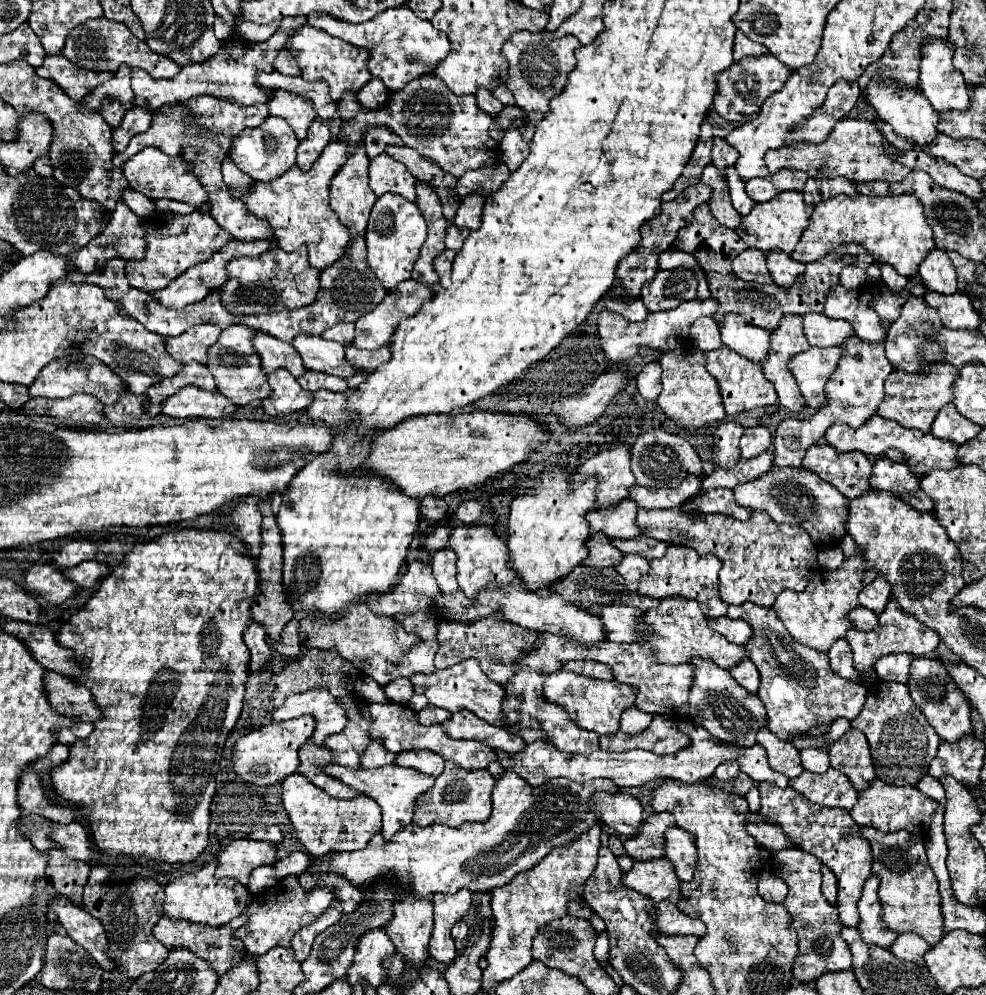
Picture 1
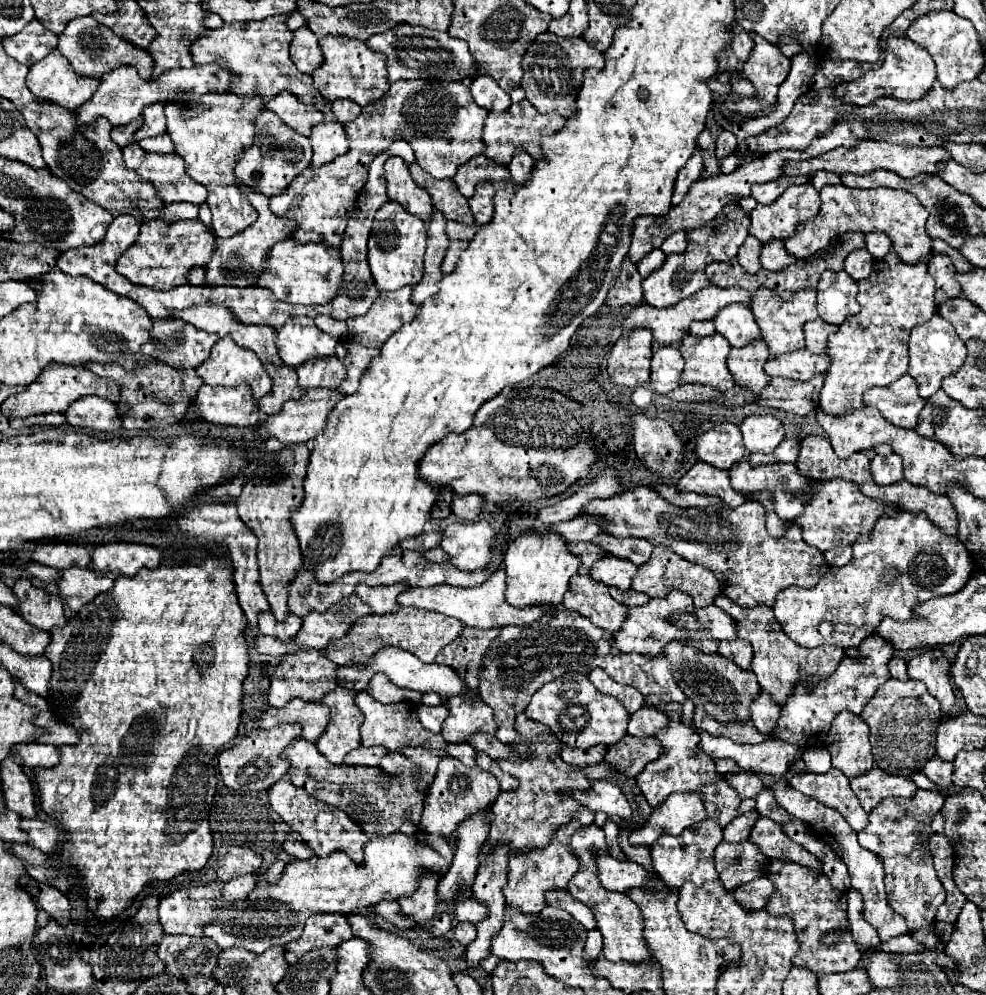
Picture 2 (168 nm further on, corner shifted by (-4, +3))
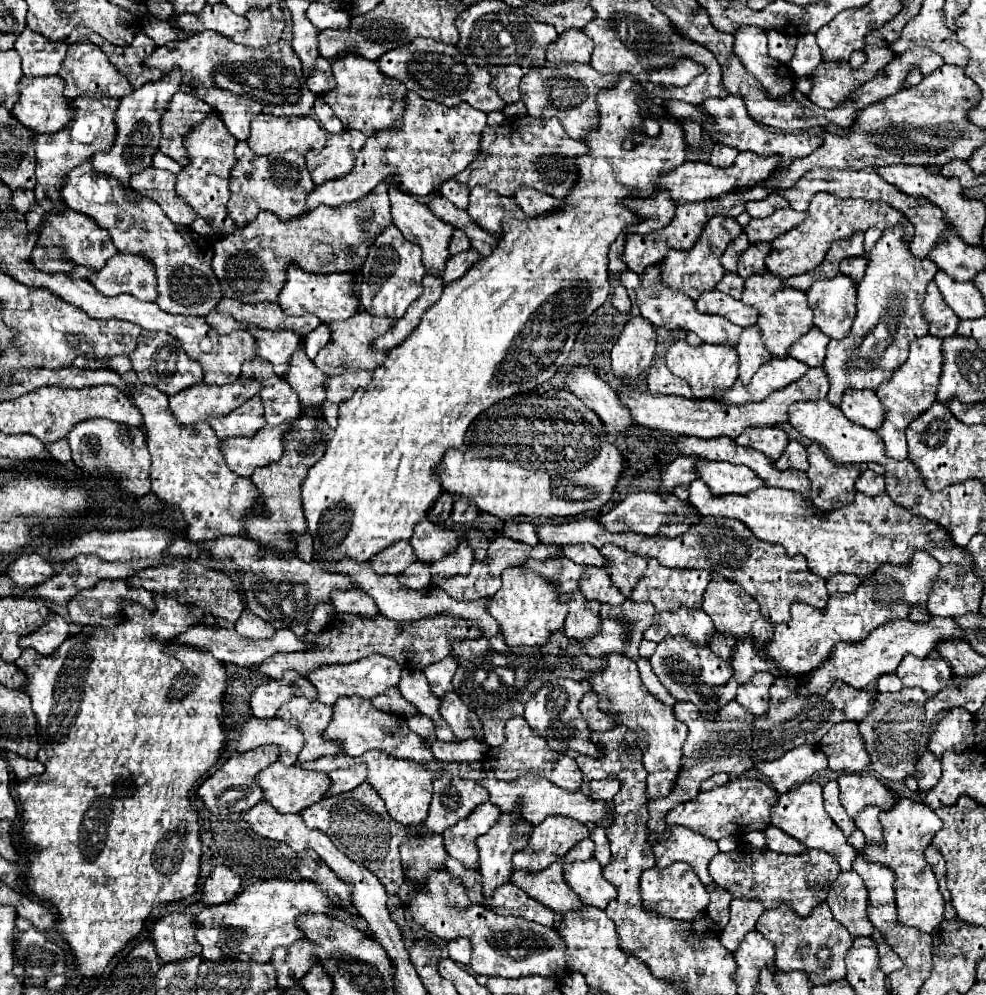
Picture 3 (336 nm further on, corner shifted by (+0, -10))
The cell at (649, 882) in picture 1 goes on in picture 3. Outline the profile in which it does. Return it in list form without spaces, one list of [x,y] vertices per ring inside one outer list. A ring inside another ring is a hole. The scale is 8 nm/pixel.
[[[596,858],[566,864],[564,878],[586,906],[604,910],[618,896],[618,890],[602,876],[602,866]]]

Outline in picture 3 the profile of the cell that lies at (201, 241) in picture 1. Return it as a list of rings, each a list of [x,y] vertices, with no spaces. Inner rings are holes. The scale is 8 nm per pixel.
[[[118,252],[94,278],[90,280],[104,296],[118,296],[122,292],[132,294],[138,300],[156,302],[158,284],[154,264],[140,254]]]

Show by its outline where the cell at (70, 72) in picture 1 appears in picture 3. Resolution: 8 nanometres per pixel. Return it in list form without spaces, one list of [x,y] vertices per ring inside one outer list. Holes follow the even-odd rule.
[[[54,74],[54,76],[42,76],[42,78],[28,78],[24,76],[20,80],[20,102],[14,106],[12,116],[16,116],[26,128],[34,132],[56,132],[66,126],[74,118],[74,106],[72,102],[64,96],[64,80]]]

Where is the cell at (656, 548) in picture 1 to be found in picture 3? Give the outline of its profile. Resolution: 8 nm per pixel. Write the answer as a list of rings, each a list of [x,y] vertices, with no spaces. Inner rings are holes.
[[[582,544],[582,546],[562,546],[562,556],[578,562],[578,564],[586,564],[586,566],[604,566],[604,556],[600,554],[598,548],[590,546],[590,544]]]

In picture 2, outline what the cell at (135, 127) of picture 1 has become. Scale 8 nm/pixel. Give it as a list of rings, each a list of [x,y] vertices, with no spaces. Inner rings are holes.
[[[158,103],[158,105],[148,105],[142,113],[144,117],[144,127],[136,133],[136,141],[142,141],[146,137],[156,137],[166,133],[166,117],[164,117],[164,105],[166,103]]]

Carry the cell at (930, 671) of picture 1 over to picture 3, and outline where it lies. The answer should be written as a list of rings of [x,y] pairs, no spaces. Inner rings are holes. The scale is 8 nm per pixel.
[[[906,656],[896,676],[902,680],[904,686],[918,686],[924,690],[926,696],[936,696],[940,690],[944,690],[952,678],[952,668],[942,658],[914,658]]]

